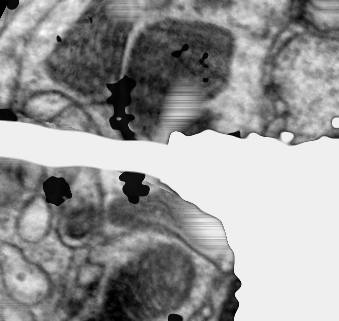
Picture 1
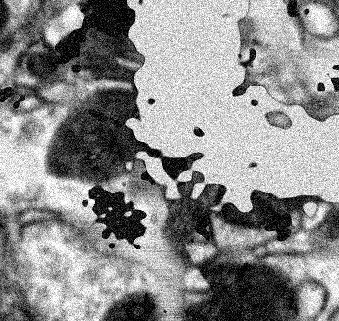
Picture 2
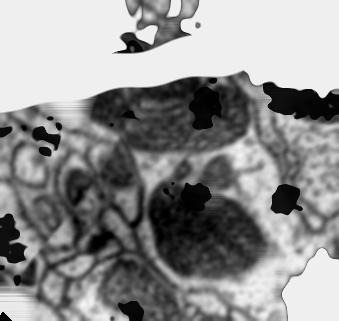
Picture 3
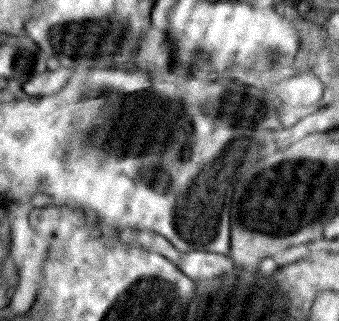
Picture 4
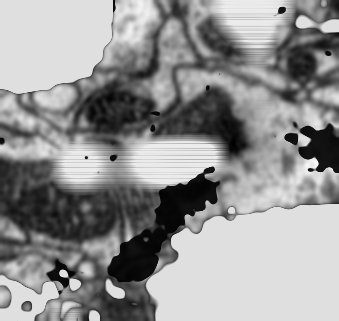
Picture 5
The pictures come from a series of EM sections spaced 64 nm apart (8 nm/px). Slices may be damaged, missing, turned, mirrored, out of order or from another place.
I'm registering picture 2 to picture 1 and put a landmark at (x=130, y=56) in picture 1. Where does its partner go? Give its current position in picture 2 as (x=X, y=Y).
(x=121, y=88)

